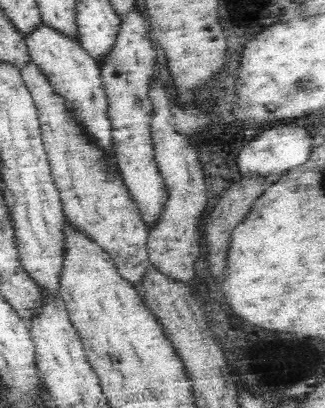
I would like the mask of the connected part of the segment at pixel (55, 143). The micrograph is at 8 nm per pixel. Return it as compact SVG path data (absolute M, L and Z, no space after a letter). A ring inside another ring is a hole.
M30 58L20 69L38 110L42 141L48 154L50 173L61 195L64 217L109 252L123 278L135 284L150 262L145 244L147 224L142 220L113 152L94 142L86 131L88 128L70 107L68 98L58 93L38 62Z

